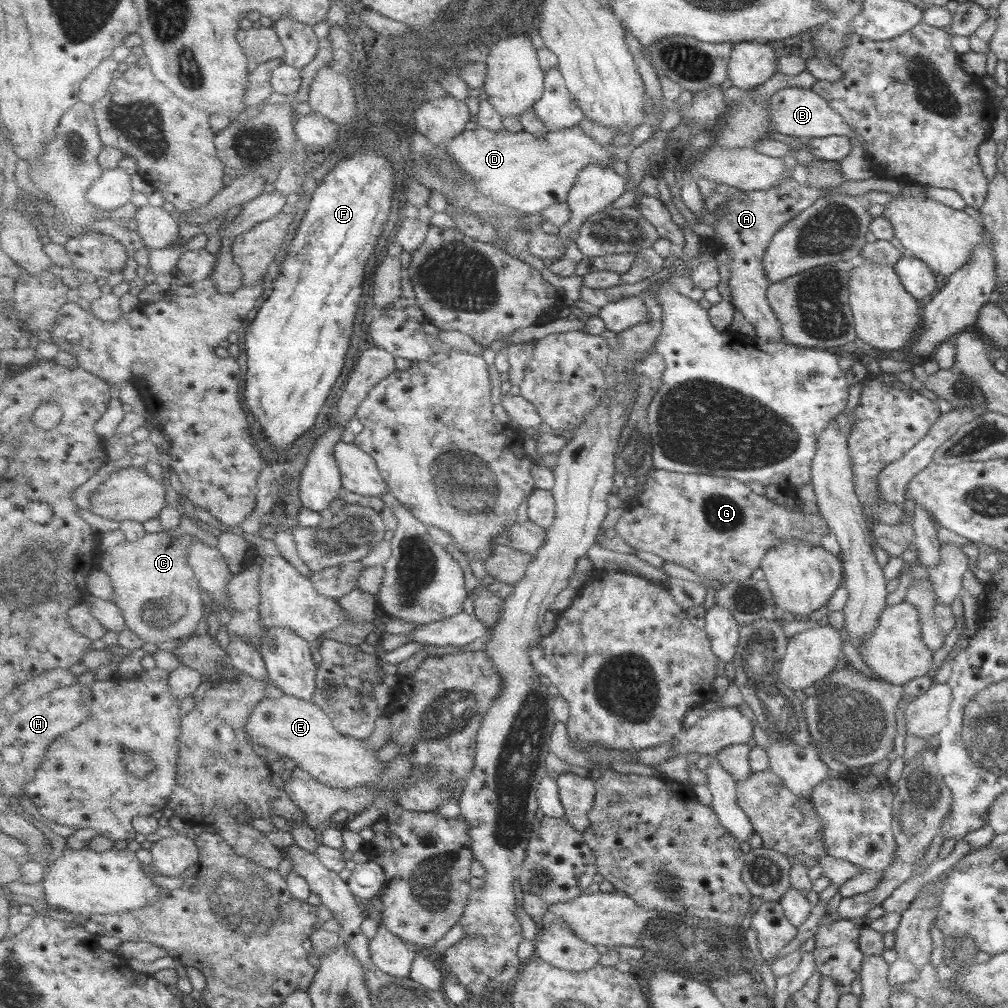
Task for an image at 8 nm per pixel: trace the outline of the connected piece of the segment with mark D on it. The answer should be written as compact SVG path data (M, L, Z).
M478 126L475 130L466 130L452 139L447 146L448 151L464 170L466 175L478 186L483 196L491 197L498 203L517 209L523 214L538 214L542 210L559 204L568 202L569 193L572 191L574 183L580 176L580 172L588 166L609 166L613 167L615 154L613 145L602 145L595 138L581 130L579 126L556 131L548 131L545 136L535 138L530 132L511 132L503 129L493 132L487 128Z

